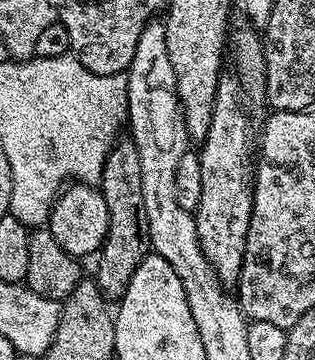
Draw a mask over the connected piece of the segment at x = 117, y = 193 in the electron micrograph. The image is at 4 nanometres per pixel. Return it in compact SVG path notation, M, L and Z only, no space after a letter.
M116 141L107 154L103 177L99 179L97 186L102 190L105 204L109 207L109 232L99 249L99 267L93 274L93 280L108 300L118 300L127 290L129 280L133 280L137 264L141 264L141 260L152 253L149 216L145 213L145 199L141 188L141 156L137 156L134 142Z

